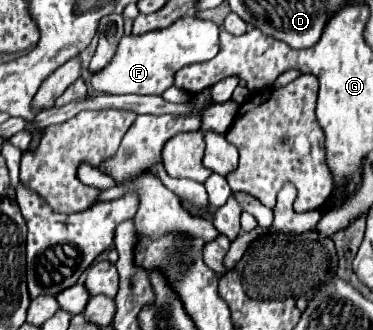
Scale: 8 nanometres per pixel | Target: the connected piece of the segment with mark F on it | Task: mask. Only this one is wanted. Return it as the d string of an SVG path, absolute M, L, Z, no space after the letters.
M184 16L172 26L148 32L144 36L124 36L116 50L114 60L90 76L96 92L102 94L140 94L160 96L164 90L174 86L174 74L190 64L212 60L218 54L220 26L212 20L200 20L198 16Z

